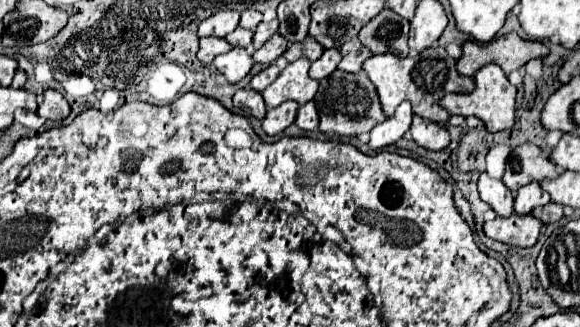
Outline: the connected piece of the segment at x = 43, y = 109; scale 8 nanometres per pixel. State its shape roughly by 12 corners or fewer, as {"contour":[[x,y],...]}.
{"contour":[[56,89],[44,91],[36,111],[44,119],[62,121],[70,107]]}

